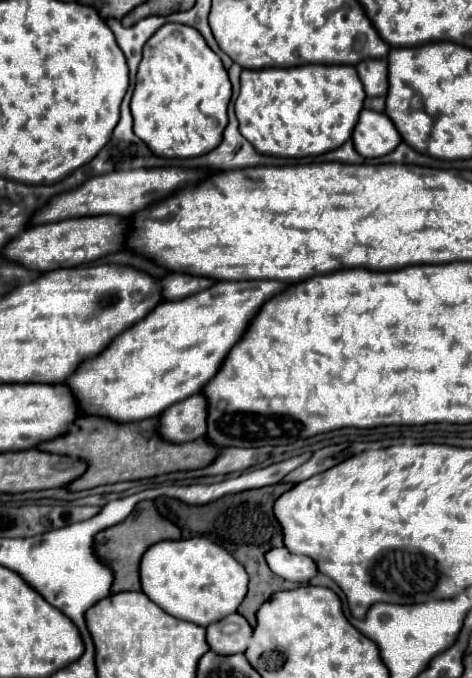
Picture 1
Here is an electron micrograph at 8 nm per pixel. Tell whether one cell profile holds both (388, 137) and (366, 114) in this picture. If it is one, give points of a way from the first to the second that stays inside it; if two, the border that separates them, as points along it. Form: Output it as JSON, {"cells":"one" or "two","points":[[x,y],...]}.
{"cells":"one","points":[[381,121]]}

